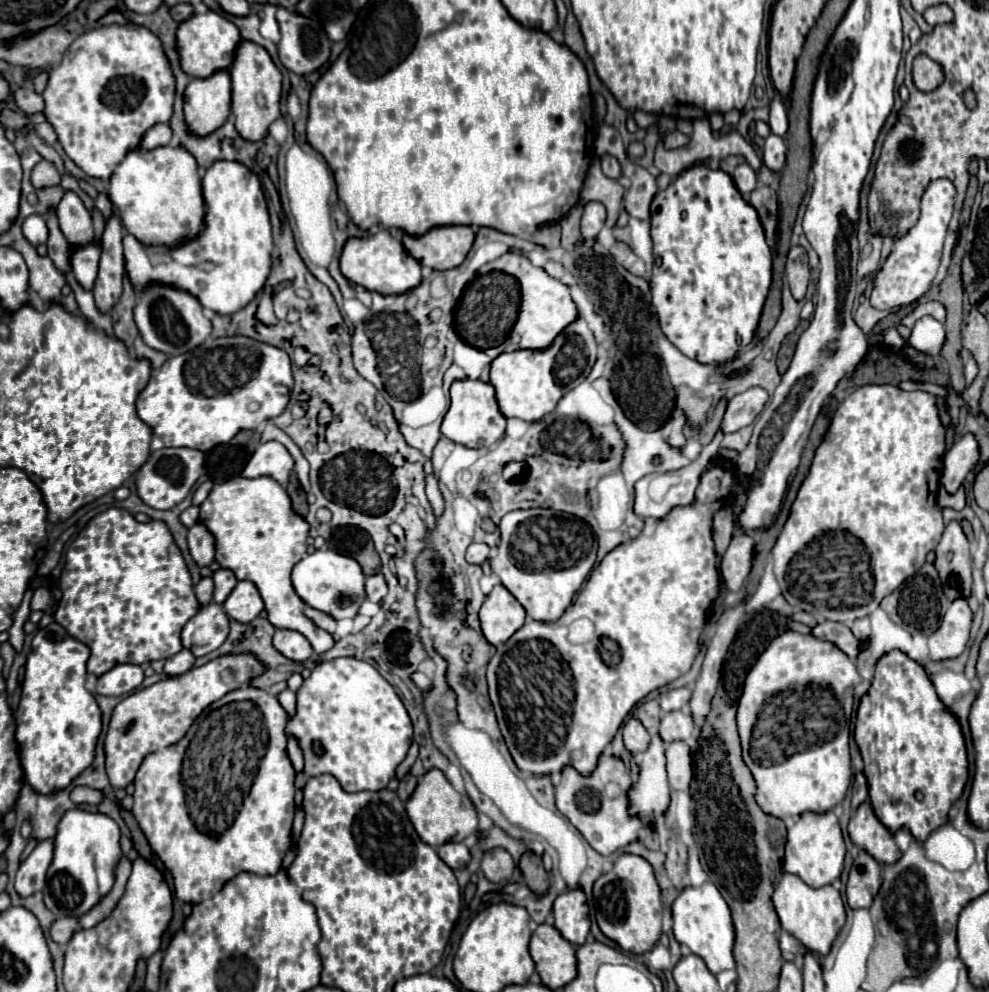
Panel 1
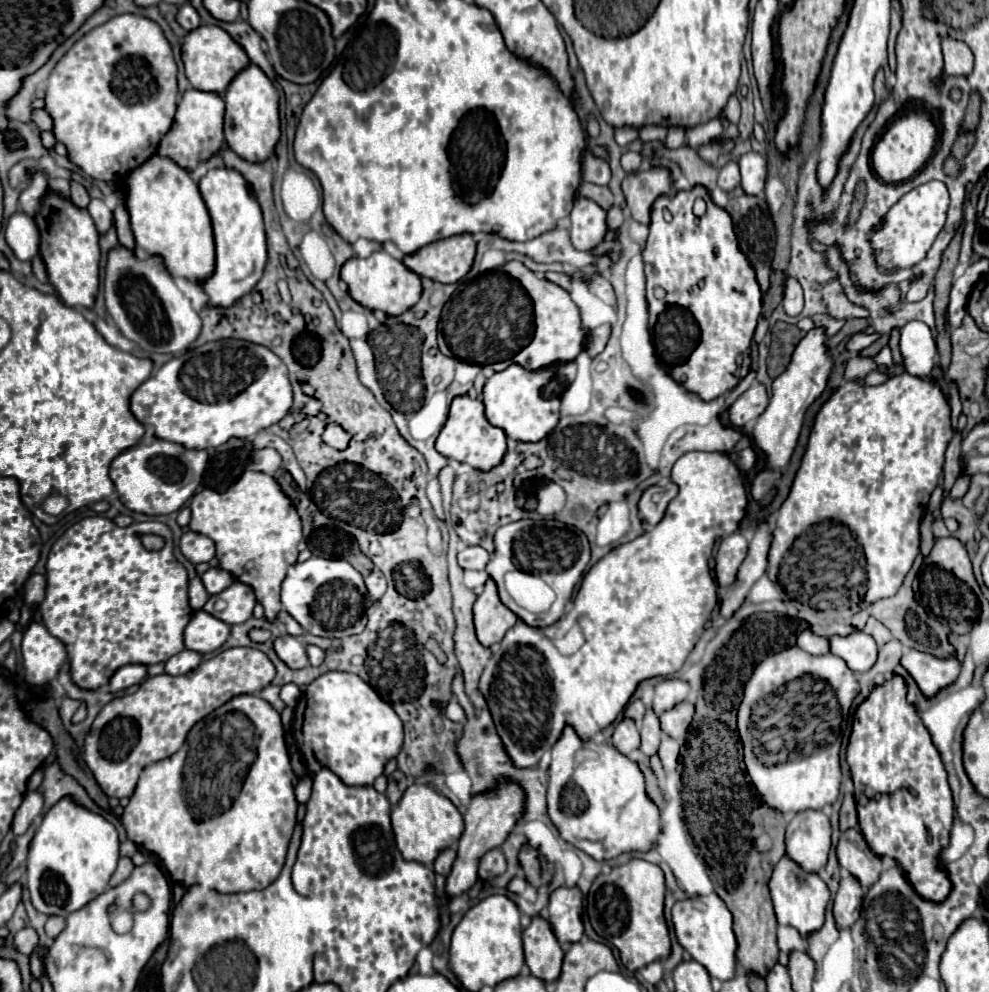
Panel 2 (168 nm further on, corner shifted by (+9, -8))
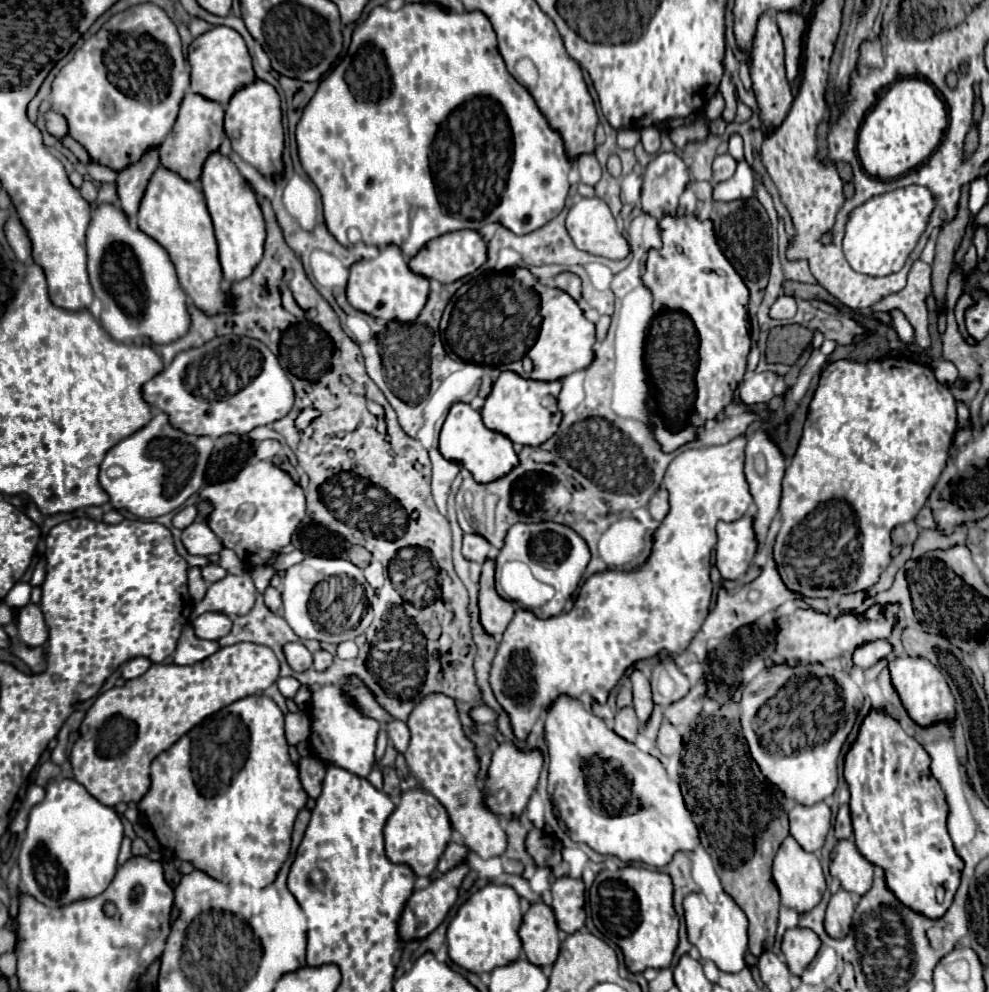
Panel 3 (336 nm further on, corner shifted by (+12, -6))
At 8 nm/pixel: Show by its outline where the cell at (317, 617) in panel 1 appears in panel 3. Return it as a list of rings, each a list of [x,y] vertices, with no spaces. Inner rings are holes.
[[[267,587],[267,591],[263,593],[263,597],[265,597],[265,605],[267,605],[273,613],[277,613],[279,607],[281,607],[281,593],[279,593],[279,589]]]

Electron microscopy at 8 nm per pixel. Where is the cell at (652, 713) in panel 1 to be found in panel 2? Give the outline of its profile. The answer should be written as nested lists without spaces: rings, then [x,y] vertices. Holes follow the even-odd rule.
[[[632,699],[632,701],[626,705],[626,709],[624,709],[624,715],[626,715],[626,717],[630,717],[630,719],[634,719],[634,721],[642,721],[642,717],[644,717],[644,711],[646,711],[644,703],[642,703],[640,699]]]

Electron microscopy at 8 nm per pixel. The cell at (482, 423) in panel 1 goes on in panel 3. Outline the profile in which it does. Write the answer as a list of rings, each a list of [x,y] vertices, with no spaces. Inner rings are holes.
[[[455,403],[451,407],[441,429],[439,451],[445,459],[455,461],[461,467],[469,469],[475,481],[479,483],[489,483],[493,479],[499,479],[517,465],[517,453],[513,449],[513,443],[505,435],[487,429],[481,421],[481,413],[467,403]]]

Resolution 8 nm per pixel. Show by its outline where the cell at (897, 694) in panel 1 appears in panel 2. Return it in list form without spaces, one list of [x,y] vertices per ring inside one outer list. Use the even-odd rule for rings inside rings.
[[[892,677],[882,687],[874,687],[870,697],[856,709],[846,761],[854,781],[860,831],[870,851],[878,857],[884,855],[892,857],[902,867],[904,877],[916,889],[918,897],[942,903],[952,891],[948,873],[940,865],[940,851],[946,849],[950,841],[950,829],[954,821],[954,801],[946,779],[946,769],[940,761],[940,753],[934,747],[930,733],[916,715],[914,707],[906,703],[906,685],[902,677]]]

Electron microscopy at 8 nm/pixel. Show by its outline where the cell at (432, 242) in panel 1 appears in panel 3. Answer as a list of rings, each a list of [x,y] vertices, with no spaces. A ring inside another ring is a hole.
[[[463,229],[431,239],[415,257],[409,259],[409,269],[427,279],[437,279],[439,283],[453,283],[477,271],[485,263],[485,259],[487,259],[487,245],[481,239],[481,235],[477,231]]]

